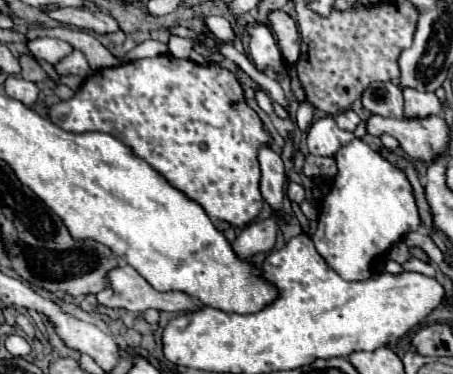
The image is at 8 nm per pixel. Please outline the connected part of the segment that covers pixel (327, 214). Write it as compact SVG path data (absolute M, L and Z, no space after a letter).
M359 138L343 146L335 154L335 160L337 160L337 176L333 180L329 194L323 198L323 206L319 212L319 230L311 238L315 242L317 252L339 276L343 276L345 280L369 280L371 278L369 264L373 262L373 258L389 252L395 244L399 244L405 238L407 232L417 230L421 224L413 188L401 168L389 164L379 152L371 150Z

